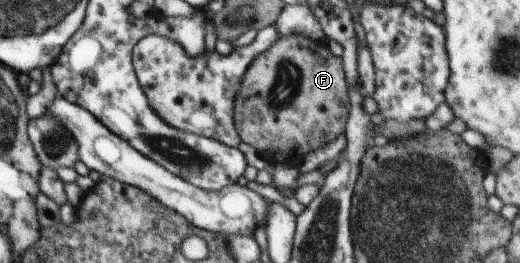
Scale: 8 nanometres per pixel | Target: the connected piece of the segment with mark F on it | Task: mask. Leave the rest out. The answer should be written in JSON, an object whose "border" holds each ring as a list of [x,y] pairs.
{"border":[[[302,35],[278,38],[266,52],[250,63],[243,76],[233,112],[242,142],[255,148],[263,158],[274,164],[299,165],[308,152],[314,152],[340,134],[345,134],[350,108],[345,76],[343,60],[333,56],[322,41]]]}

